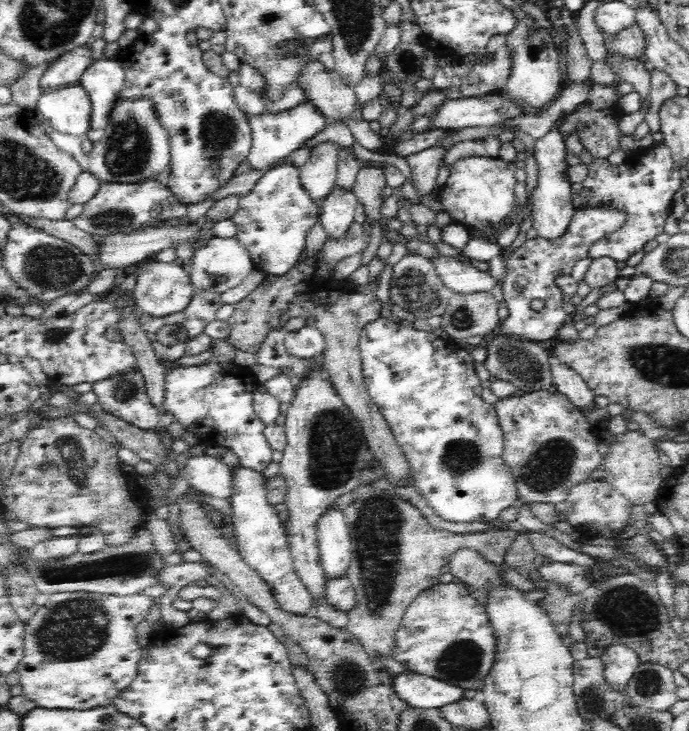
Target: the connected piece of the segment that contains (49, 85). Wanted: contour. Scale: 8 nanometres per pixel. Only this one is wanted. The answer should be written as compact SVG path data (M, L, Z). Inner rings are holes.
M84 47L58 59L39 80L41 97L61 93L62 90L78 86L82 74L93 62L89 48Z

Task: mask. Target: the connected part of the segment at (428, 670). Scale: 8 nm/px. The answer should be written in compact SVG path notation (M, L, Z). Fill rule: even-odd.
M436 584L422 592L406 608L396 633L396 661L414 673L438 678L466 689L482 689L485 678L494 665L495 643L490 625L486 620L486 609L471 596L472 590L465 584Z

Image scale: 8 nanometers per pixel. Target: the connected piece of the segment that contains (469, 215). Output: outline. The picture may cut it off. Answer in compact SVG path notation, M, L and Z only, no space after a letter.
M475 154L458 156L452 161L448 181L439 189L441 210L449 214L452 221L456 220L456 224L468 224L468 227L478 228L480 232L496 228L510 216L516 200L515 166L499 156L492 158Z

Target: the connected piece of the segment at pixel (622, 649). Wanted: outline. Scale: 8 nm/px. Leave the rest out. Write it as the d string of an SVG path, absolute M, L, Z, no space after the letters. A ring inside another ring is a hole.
M614 646L602 658L604 680L606 685L616 692L626 691L630 680L641 665L638 656L626 646Z

